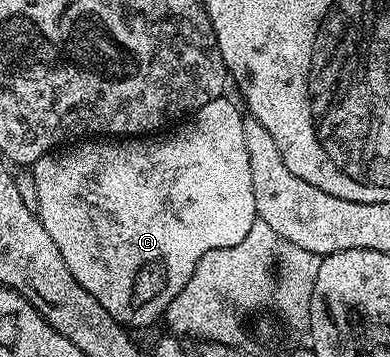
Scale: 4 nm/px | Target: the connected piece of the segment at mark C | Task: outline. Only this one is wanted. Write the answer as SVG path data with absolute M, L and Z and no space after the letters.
M223 95L219 99L211 99L211 103L203 103L203 107L196 109L188 119L165 131L170 133L137 135L132 139L85 139L60 151L47 153L33 162L31 172L35 175L35 187L39 187L39 203L35 210L38 220L43 223L51 239L55 240L55 245L75 279L102 303L112 318L126 328L145 327L164 318L165 308L169 306L171 299L175 299L175 295L183 291L183 283L191 279L195 263L199 263L199 259L203 259L207 251L219 251L219 247L235 247L235 243L239 243L246 237L247 231L251 231L251 223L258 221L255 191L251 188L251 162L247 159L247 142L243 136L244 122L242 106L228 101L228 96Z

